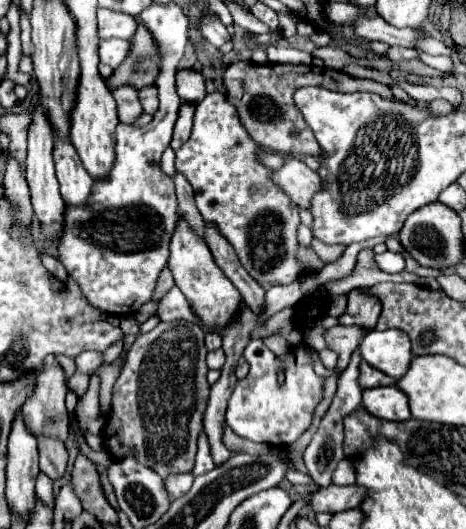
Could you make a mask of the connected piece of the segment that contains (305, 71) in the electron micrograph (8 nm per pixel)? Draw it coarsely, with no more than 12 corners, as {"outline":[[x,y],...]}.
{"outline":[[235,62],[227,98],[267,150],[323,150],[295,106],[301,86],[373,92],[389,86],[327,66]]}

